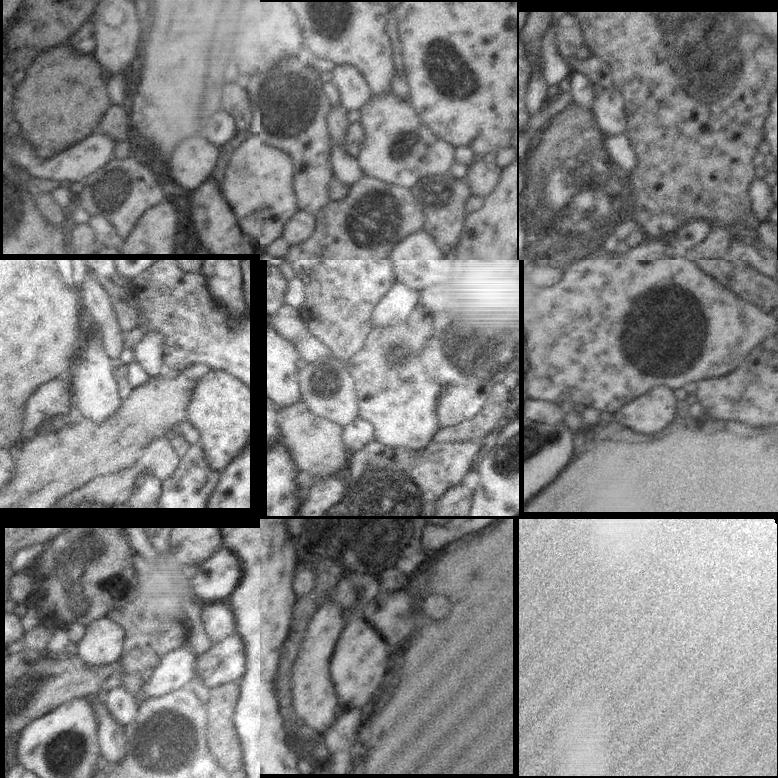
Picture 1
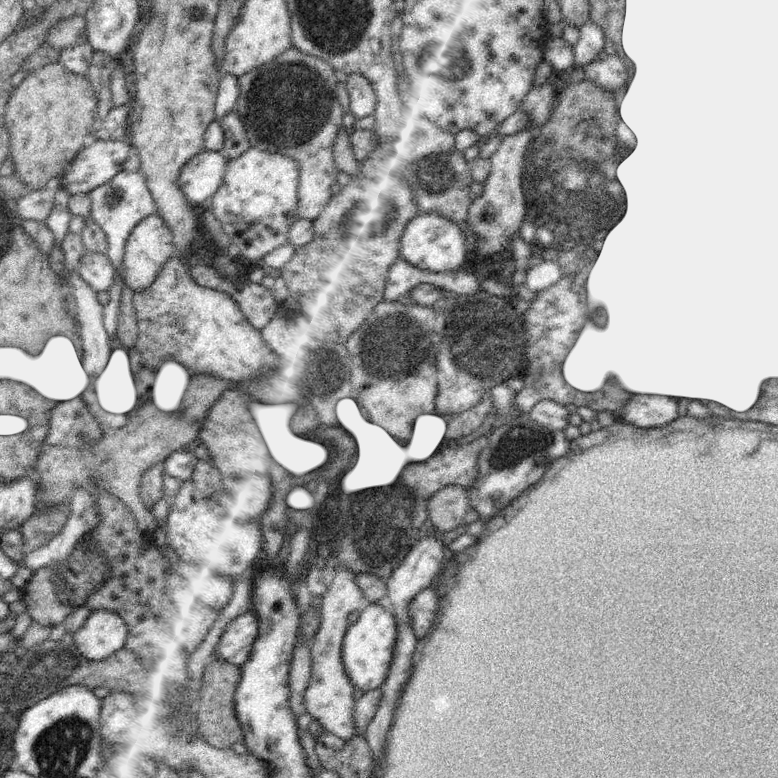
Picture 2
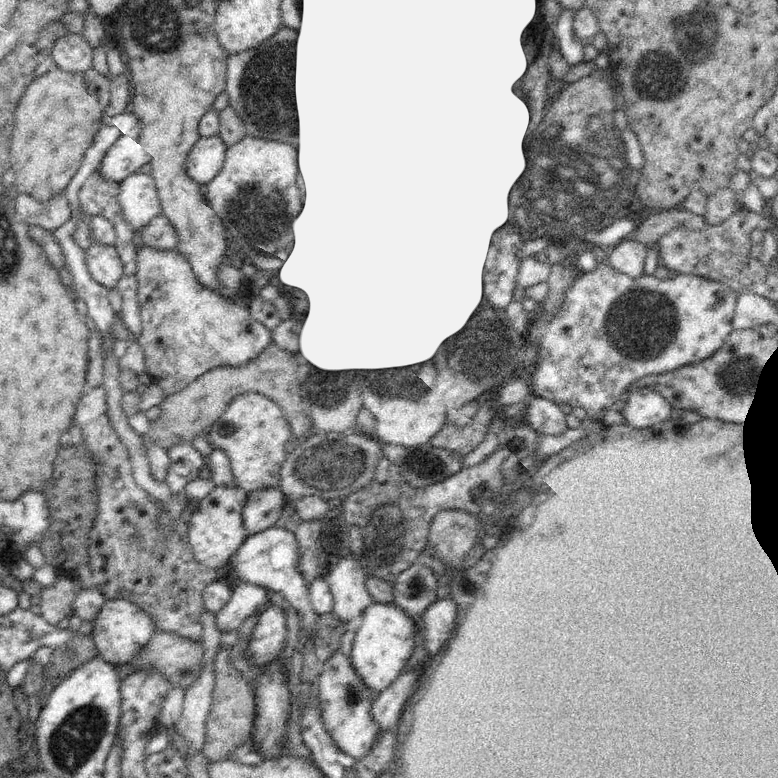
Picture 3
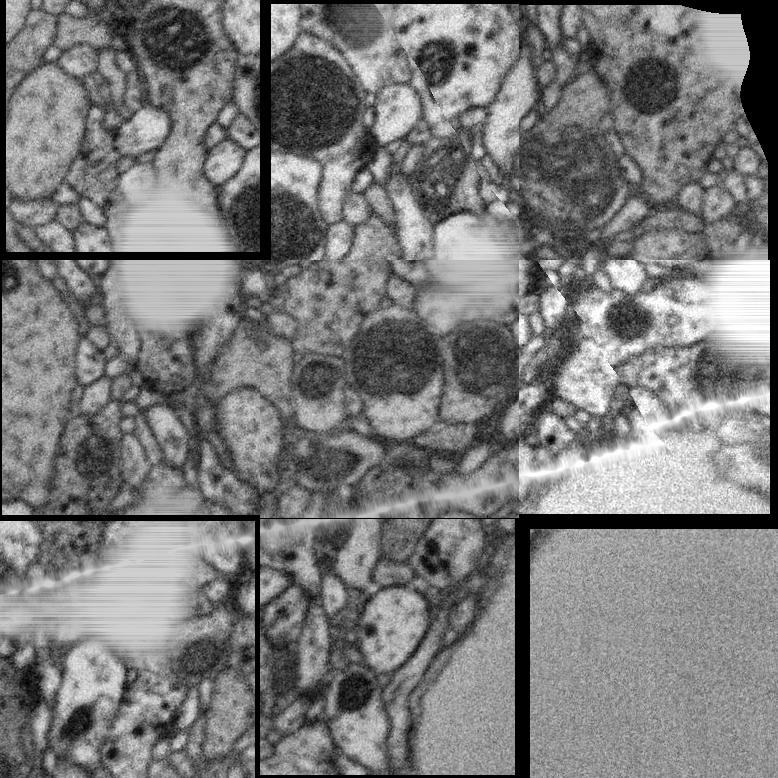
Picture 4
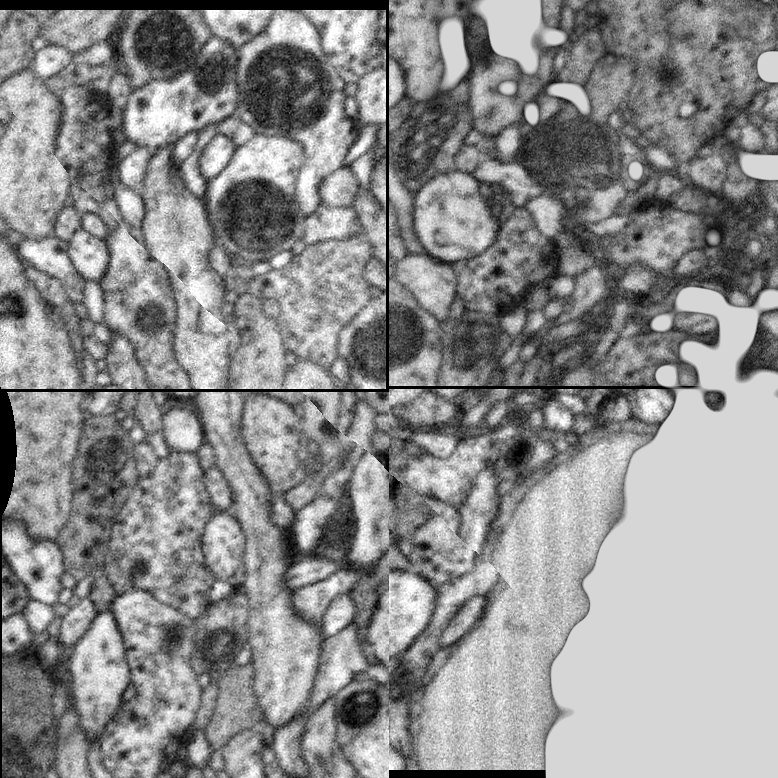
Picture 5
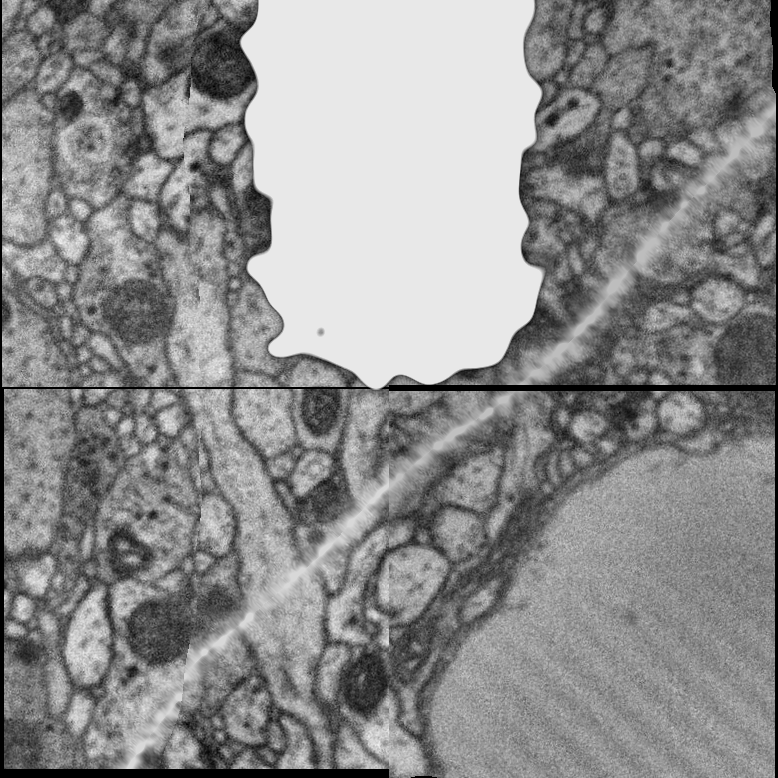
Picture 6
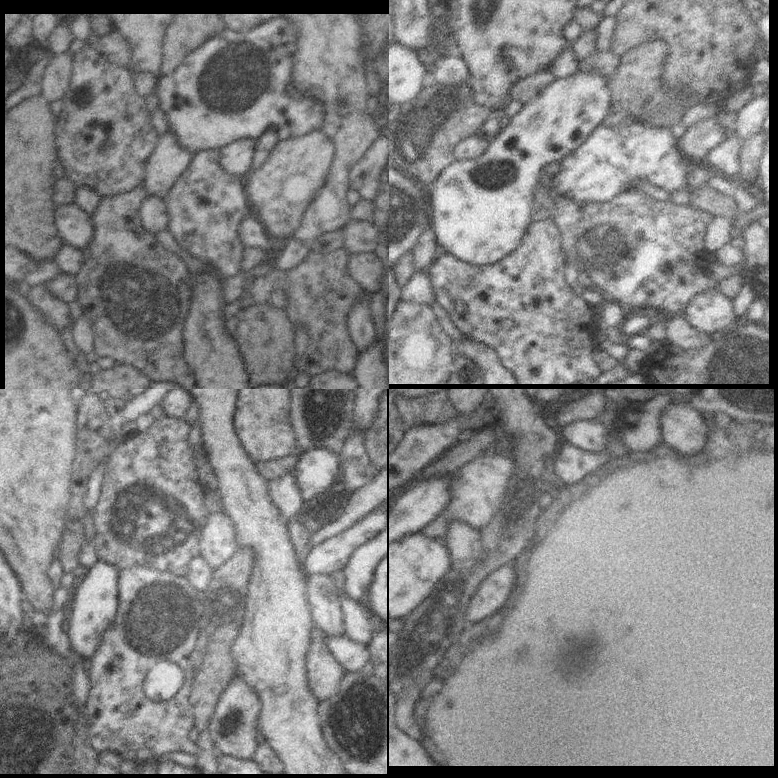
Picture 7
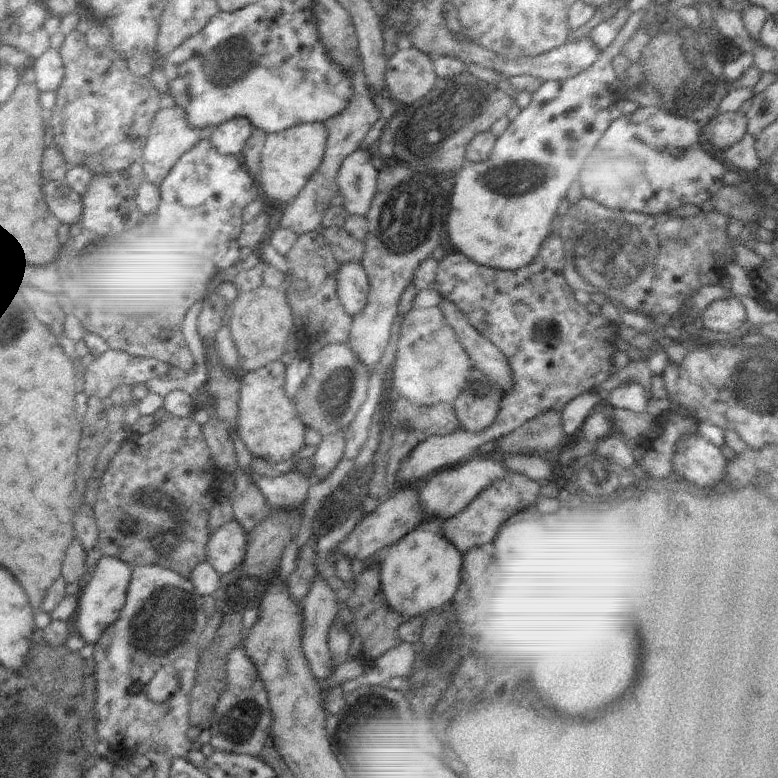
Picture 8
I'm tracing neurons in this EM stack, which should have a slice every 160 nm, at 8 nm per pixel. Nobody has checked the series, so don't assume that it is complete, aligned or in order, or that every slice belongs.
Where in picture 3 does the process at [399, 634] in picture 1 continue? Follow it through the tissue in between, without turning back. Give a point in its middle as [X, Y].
[439, 622]

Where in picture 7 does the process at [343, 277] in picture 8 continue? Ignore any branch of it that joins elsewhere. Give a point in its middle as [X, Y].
[362, 330]

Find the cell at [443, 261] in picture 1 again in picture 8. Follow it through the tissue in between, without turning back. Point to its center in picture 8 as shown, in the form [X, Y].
[502, 209]

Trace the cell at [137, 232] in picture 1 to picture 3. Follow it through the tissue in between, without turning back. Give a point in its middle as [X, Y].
[160, 234]

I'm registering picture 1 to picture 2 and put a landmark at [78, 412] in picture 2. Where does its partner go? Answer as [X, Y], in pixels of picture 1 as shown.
[71, 394]

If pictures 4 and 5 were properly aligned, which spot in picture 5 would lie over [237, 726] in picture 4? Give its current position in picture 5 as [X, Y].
[242, 730]

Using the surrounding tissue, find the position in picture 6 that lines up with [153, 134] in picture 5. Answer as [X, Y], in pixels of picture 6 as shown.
[161, 147]

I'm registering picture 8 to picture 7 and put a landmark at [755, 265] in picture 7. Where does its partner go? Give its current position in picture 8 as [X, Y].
[764, 271]

